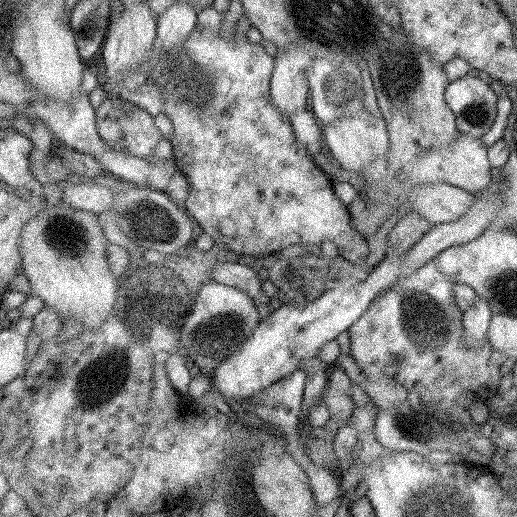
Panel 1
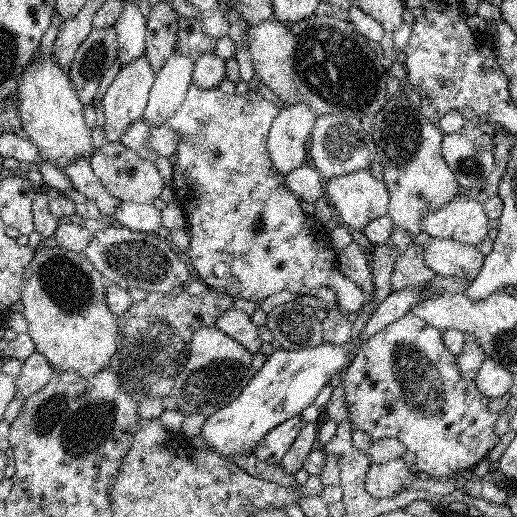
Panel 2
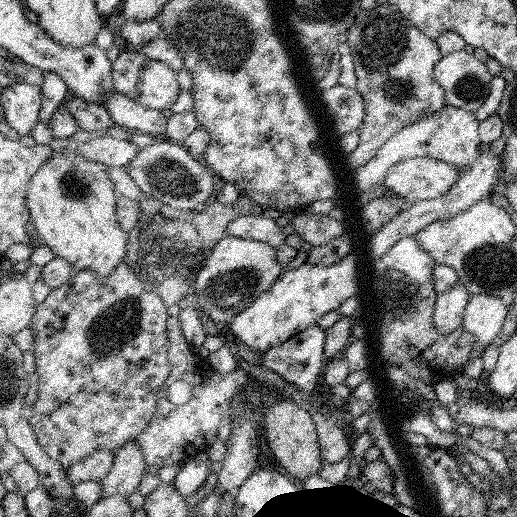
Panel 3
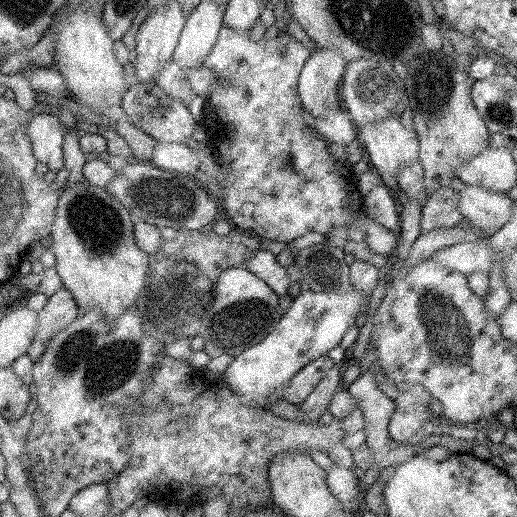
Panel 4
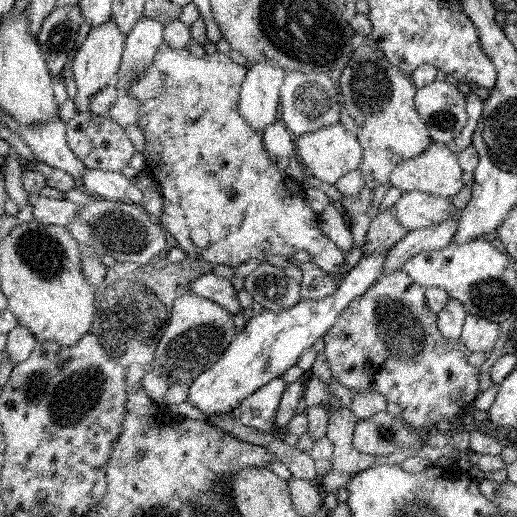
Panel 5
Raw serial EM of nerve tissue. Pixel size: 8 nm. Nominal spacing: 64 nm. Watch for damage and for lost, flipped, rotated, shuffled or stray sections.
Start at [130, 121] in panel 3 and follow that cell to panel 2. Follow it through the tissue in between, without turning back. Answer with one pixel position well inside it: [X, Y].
[140, 218]

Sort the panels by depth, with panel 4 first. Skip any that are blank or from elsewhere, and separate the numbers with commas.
4, 2, 5, 1, 3

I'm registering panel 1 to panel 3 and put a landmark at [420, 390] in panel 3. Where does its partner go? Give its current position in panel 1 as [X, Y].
[454, 410]

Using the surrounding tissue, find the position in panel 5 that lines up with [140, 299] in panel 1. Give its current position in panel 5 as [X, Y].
[114, 311]

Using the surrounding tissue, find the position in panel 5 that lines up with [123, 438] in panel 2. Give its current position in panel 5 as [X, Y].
[109, 409]

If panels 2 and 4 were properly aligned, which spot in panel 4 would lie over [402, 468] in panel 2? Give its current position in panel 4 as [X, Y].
[425, 411]

